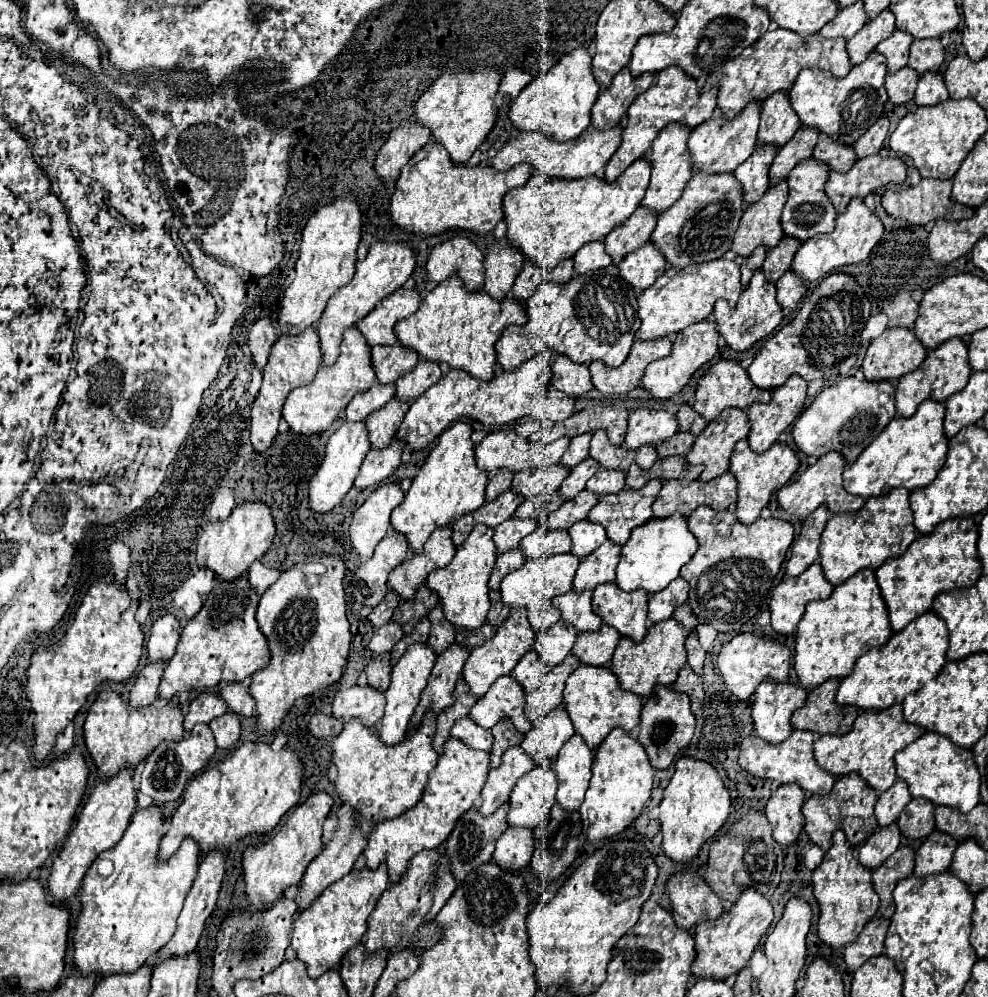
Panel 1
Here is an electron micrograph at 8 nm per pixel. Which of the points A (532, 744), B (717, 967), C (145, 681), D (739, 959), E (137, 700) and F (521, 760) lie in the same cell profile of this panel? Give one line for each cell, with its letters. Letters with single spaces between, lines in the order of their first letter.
A
B D
C E
F

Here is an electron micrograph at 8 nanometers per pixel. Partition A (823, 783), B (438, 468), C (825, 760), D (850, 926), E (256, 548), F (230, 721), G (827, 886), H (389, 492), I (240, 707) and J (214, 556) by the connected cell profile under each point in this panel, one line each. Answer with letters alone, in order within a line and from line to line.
A
B
C
D G
E J
F
H
I

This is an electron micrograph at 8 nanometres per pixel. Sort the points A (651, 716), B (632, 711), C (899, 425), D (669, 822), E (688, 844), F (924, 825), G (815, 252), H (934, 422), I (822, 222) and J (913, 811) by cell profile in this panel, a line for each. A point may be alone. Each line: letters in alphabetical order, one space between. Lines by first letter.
A
B
C H
D E
F J
G
I

